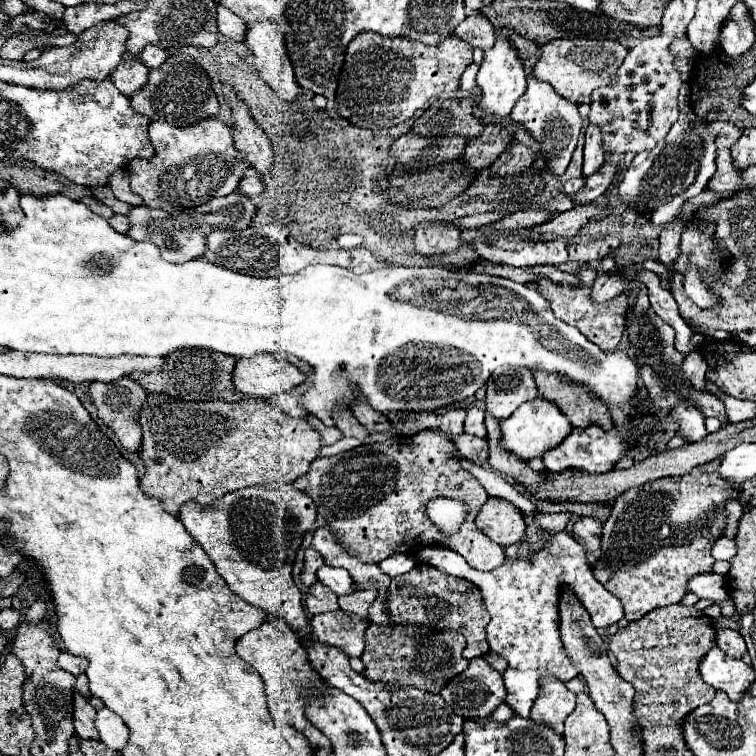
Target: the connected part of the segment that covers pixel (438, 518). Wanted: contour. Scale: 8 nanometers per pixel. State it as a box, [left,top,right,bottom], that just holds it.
[427,498,465,534]

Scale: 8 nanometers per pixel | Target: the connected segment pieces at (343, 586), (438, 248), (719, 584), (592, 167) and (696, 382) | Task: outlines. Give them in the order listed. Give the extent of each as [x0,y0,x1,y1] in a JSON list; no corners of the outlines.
[[317,566,355,596],[413,220,461,254],[689,574,737,618],[583,124,605,178],[681,354,707,392]]

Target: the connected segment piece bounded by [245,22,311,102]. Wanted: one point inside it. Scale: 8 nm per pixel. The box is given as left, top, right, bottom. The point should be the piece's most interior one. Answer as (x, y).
(265, 40)

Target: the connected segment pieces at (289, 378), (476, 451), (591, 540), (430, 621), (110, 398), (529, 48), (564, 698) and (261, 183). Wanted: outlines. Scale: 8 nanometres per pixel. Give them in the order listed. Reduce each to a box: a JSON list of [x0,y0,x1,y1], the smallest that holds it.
[[233,354,307,398],[455,434,489,464],[573,518,603,558],[387,562,489,660],[89,376,147,452],[511,32,541,74],[531,674,575,734],[237,172,267,198]]

